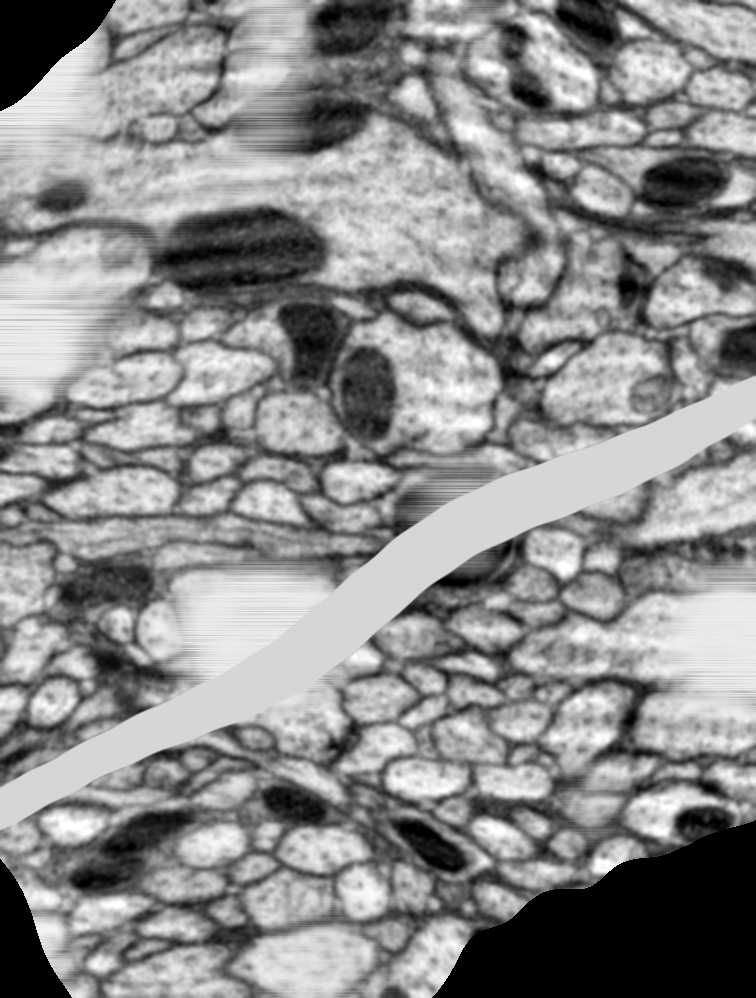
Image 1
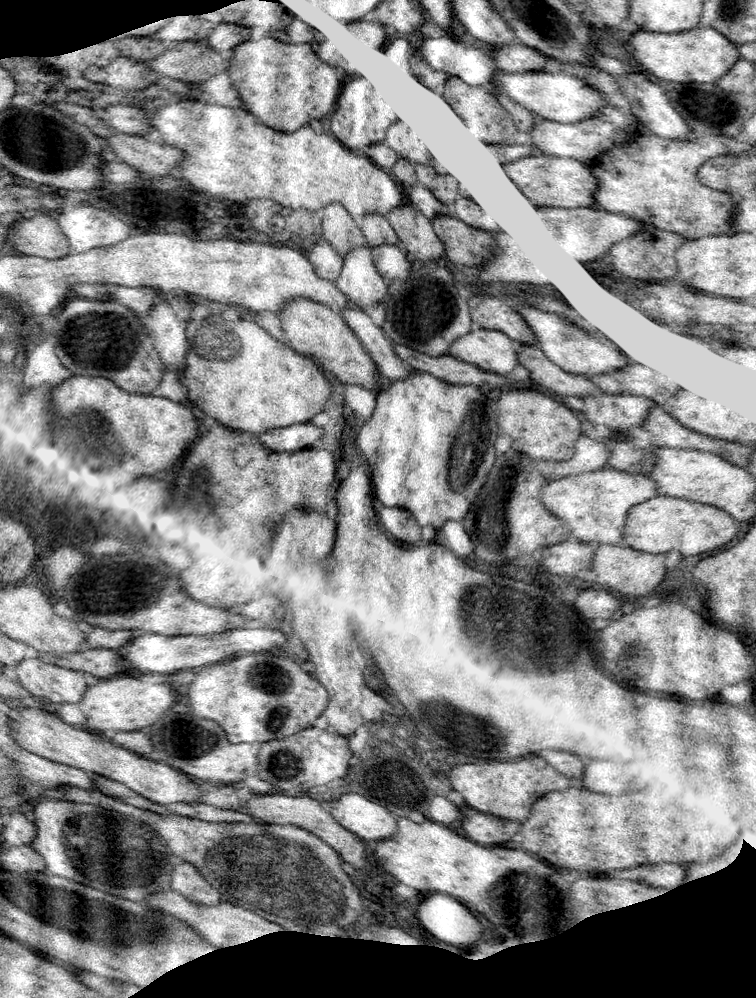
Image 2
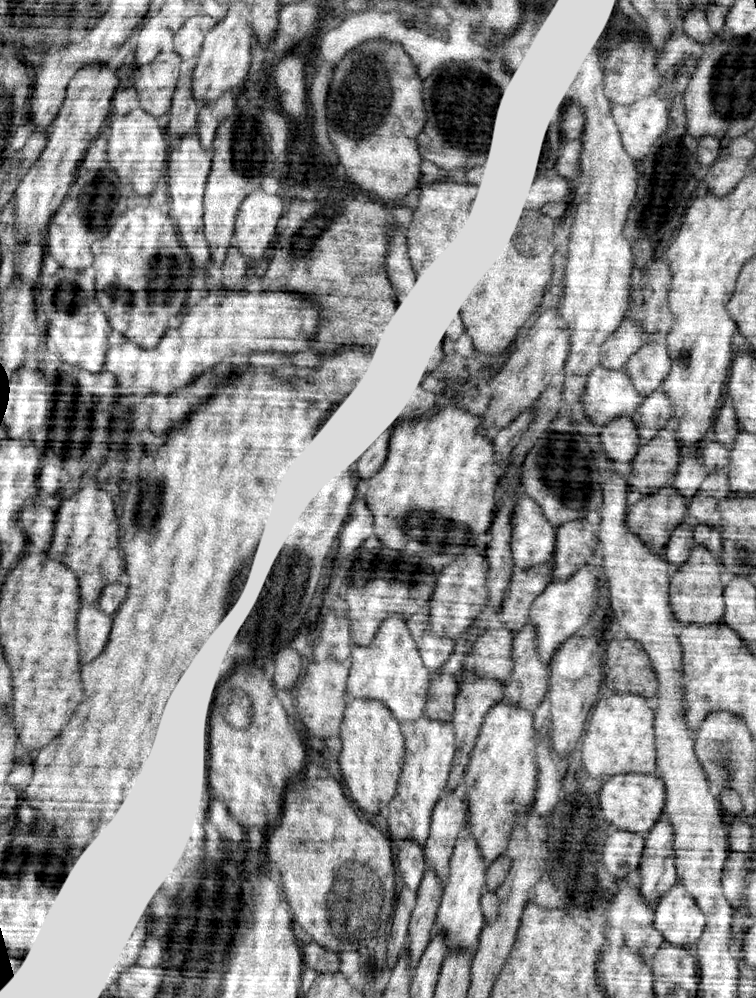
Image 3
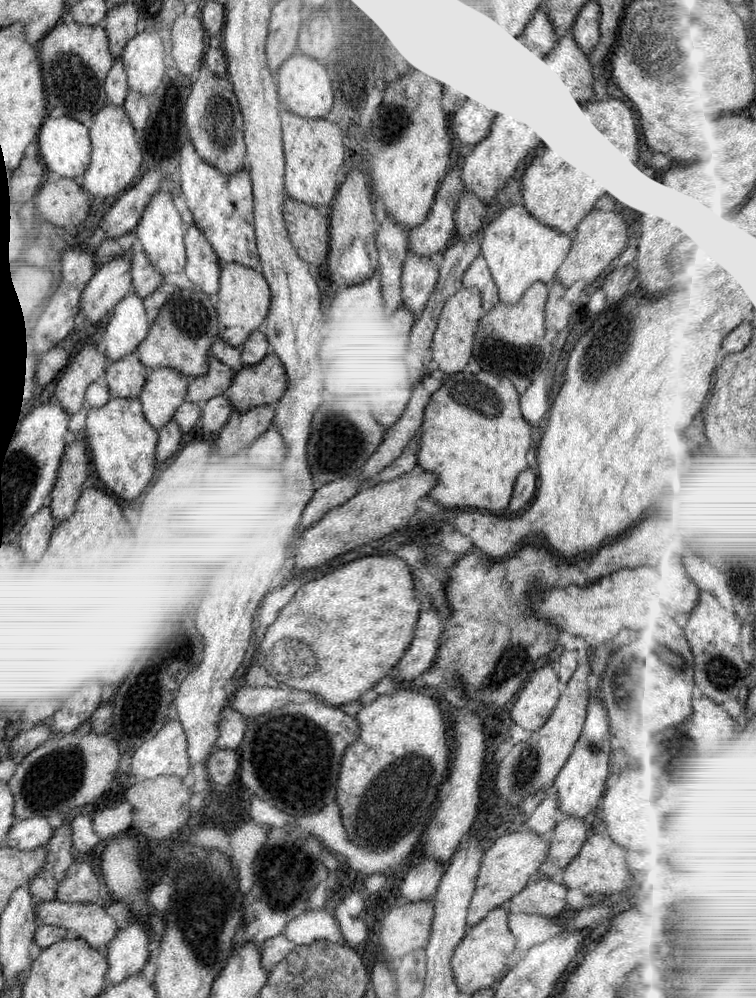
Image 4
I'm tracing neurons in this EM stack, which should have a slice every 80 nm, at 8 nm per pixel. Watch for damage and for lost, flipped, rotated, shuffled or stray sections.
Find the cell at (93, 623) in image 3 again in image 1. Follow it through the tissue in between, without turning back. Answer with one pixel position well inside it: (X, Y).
(159, 128)

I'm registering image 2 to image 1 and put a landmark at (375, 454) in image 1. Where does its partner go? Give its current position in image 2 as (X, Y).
(472, 376)

